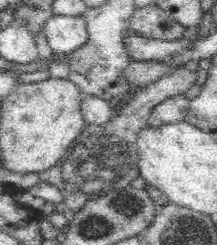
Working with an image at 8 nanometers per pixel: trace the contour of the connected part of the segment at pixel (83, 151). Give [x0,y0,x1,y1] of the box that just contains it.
[39,68,197,210]

